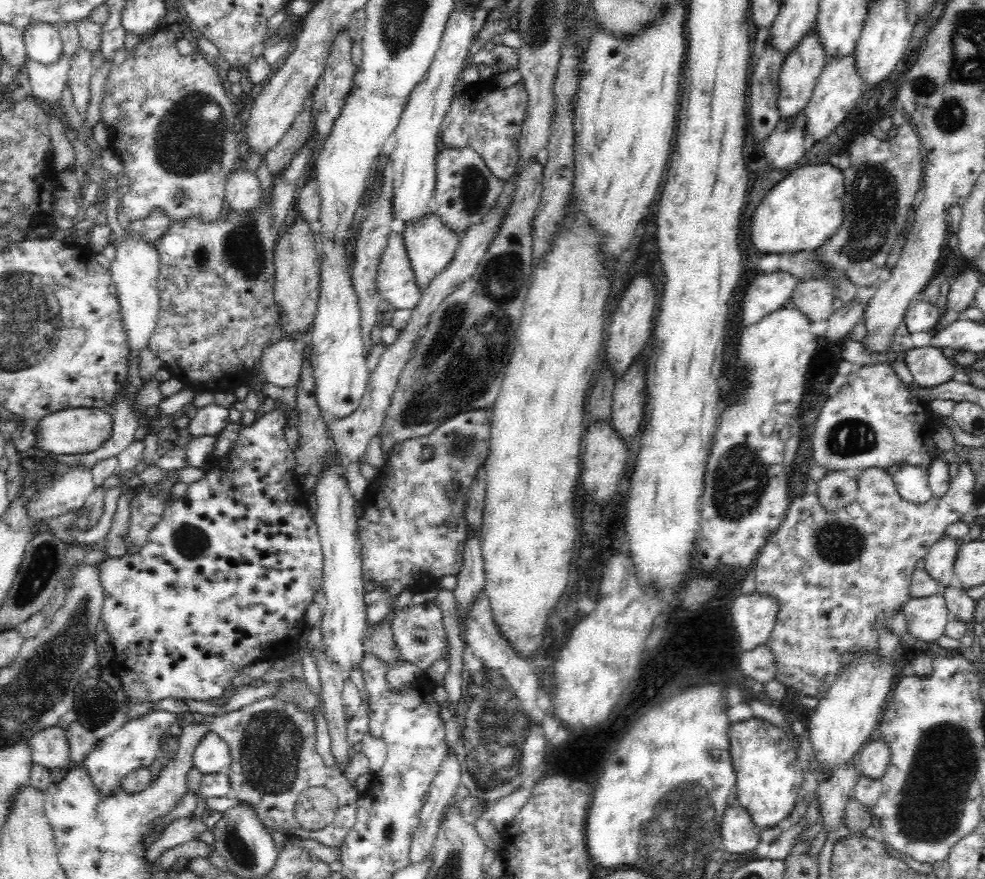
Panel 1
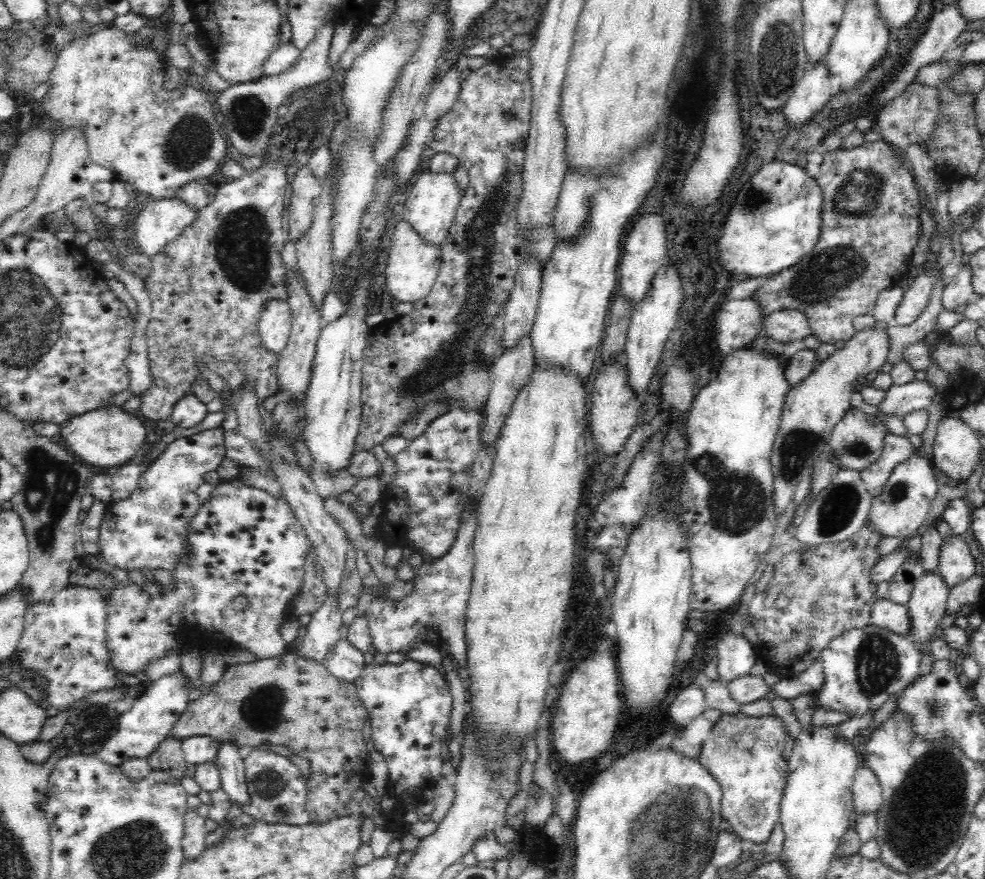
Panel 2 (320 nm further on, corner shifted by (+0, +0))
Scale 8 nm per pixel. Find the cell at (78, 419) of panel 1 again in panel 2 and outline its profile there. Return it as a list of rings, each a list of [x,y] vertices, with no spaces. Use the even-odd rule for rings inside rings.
[[[111,403],[72,417],[63,424],[61,434],[66,446],[88,467],[103,466],[111,471],[134,458],[147,437],[146,427],[140,419]]]

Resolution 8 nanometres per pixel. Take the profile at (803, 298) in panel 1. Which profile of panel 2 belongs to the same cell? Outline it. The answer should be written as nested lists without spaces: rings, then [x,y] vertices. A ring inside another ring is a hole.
[[[798,310],[776,311],[764,319],[764,333],[772,341],[792,343],[809,336],[806,317]]]

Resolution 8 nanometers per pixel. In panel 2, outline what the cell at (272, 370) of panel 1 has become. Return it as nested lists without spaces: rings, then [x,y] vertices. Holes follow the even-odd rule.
[[[270,298],[259,320],[260,339],[263,347],[278,355],[288,343],[291,324],[291,312],[285,299]]]

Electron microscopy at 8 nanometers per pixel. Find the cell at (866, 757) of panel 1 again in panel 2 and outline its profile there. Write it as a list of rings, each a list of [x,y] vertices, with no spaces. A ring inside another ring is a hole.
[[[861,765],[853,780],[853,813],[860,816],[876,814],[882,804],[882,789],[876,775],[868,766]]]

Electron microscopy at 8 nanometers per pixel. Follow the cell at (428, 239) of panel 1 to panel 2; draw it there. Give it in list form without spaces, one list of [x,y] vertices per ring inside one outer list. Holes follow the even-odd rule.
[[[450,172],[423,173],[413,181],[409,198],[403,206],[403,219],[428,243],[440,245],[446,238],[462,196],[461,187]]]

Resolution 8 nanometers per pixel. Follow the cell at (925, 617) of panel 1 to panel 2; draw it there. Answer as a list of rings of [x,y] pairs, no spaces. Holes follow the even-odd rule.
[[[887,598],[875,602],[871,609],[870,625],[907,636],[910,632],[910,616],[907,606],[895,604]]]

